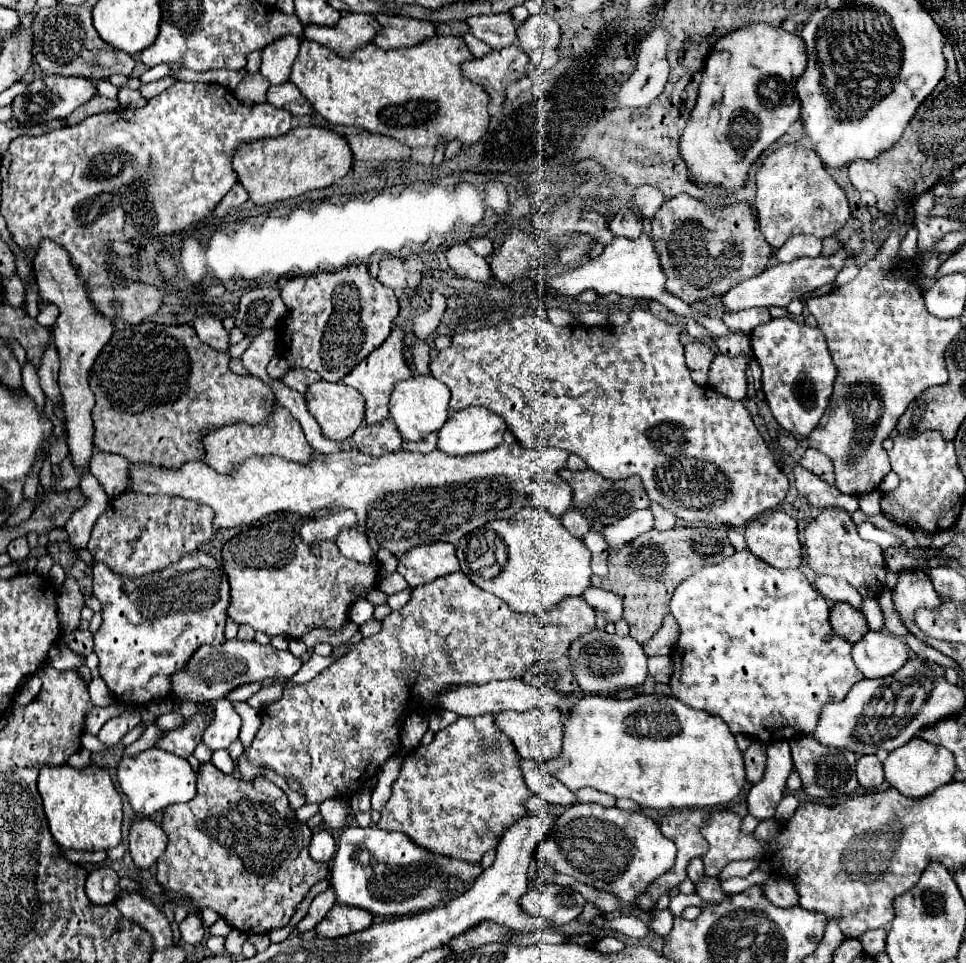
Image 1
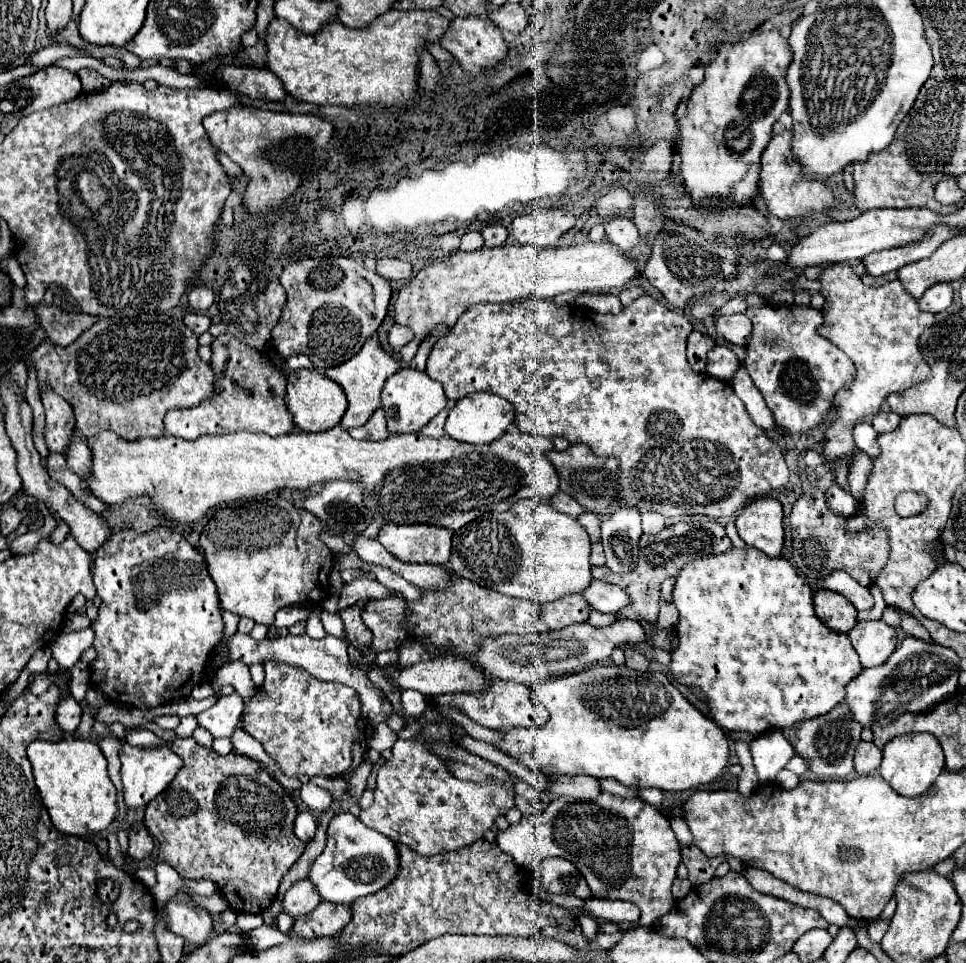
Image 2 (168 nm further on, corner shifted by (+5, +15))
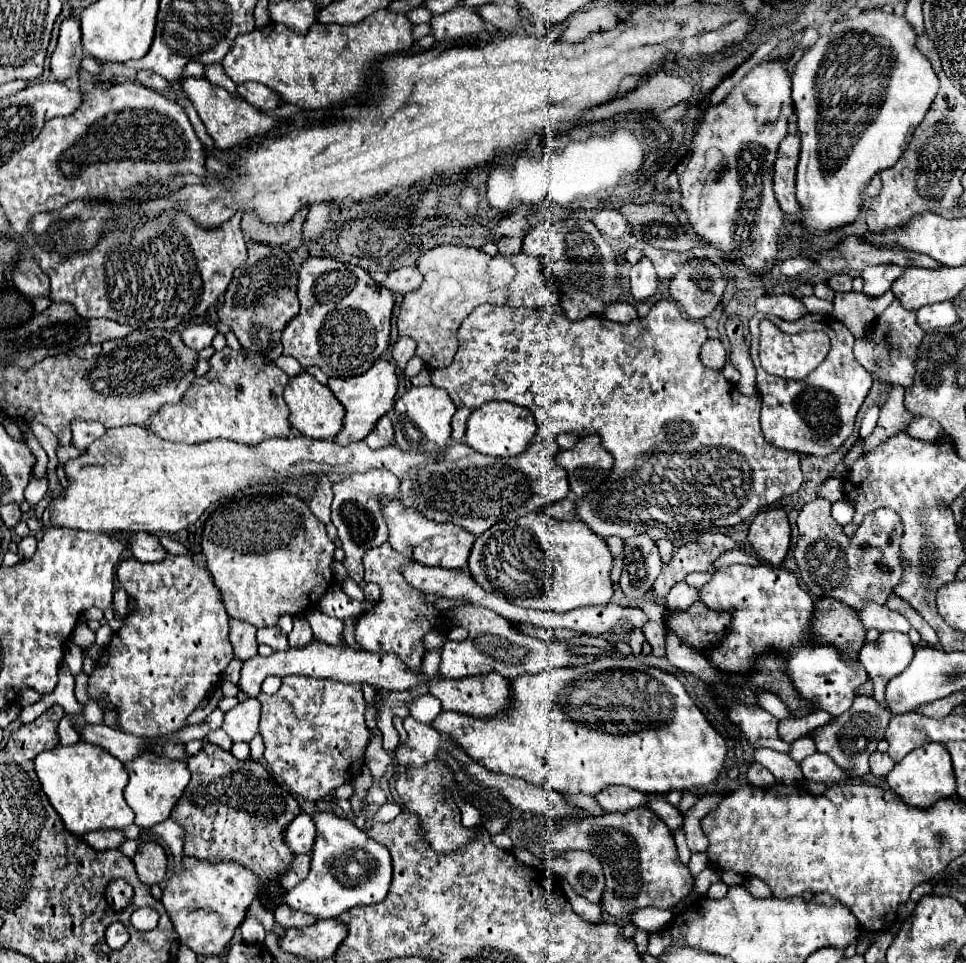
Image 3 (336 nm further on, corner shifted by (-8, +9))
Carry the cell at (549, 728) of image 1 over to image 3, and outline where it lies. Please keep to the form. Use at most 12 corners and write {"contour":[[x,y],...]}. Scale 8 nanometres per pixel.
{"contour":[[500,674],[432,680],[442,710],[490,718],[510,706]]}

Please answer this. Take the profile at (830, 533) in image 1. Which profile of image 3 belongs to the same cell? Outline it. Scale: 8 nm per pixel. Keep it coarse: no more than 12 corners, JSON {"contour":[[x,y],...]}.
{"contour":[[816,498],[800,510],[794,558],[812,594],[856,612],[902,576],[896,512],[854,536]]}

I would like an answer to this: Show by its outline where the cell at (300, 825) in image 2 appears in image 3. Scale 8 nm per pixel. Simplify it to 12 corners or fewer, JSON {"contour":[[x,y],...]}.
{"contour":[[298,814],[282,832],[292,854],[310,854],[316,826]]}

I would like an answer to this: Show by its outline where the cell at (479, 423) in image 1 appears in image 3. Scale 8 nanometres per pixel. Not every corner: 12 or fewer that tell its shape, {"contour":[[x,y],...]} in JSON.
{"contour":[[488,402],[470,414],[466,444],[508,458],[530,446],[528,408]]}

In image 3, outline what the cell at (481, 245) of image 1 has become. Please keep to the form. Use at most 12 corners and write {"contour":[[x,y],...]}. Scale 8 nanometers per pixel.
{"contour":[[498,238],[498,252],[502,256],[518,254],[520,238]]}

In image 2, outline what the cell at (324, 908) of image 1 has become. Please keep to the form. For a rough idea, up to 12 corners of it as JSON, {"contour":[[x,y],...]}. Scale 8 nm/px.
{"contour":[[311,880],[287,890],[283,910],[297,918],[313,912],[319,898]]}

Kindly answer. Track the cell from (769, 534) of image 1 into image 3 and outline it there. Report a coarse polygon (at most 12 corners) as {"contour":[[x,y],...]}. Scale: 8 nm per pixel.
{"contour":[[782,508],[760,512],[750,524],[752,548],[780,566],[790,548]]}

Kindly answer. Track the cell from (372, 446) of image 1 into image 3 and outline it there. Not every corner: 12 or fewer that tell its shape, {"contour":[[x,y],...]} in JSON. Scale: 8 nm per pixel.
{"contour":[[382,416],[374,430],[364,438],[372,448],[394,444],[392,422]]}

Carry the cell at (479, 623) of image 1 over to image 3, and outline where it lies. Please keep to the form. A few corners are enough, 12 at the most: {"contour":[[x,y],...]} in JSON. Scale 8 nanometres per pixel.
{"contour":[[362,686],[260,694],[264,760],[304,800],[360,772]]}

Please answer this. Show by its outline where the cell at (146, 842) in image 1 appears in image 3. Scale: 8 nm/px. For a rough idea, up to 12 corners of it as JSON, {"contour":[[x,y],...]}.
{"contour":[[142,842],[136,856],[138,880],[144,886],[166,878],[164,848]]}

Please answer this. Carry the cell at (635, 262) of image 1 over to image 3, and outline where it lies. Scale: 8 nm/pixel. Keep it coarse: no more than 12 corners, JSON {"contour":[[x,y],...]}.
{"contour":[[434,246],[402,298],[398,336],[446,368],[480,304],[552,308],[560,298],[524,252]]}

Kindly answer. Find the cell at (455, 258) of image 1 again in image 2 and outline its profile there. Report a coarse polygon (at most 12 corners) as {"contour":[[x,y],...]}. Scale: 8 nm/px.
{"contour":[[479,232],[461,236],[461,252],[475,252],[483,248]]}

